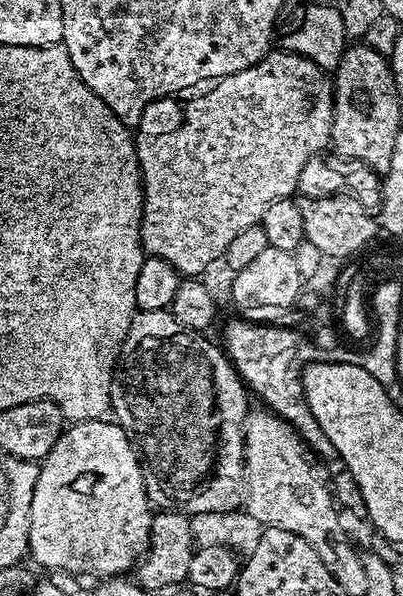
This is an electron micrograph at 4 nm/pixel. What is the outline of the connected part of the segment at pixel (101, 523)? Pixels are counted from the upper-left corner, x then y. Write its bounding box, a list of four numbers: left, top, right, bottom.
[28,419,154,579]

